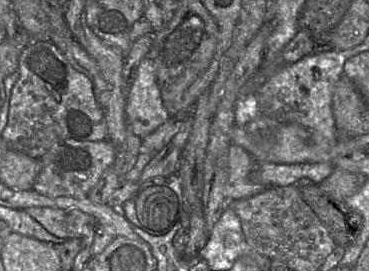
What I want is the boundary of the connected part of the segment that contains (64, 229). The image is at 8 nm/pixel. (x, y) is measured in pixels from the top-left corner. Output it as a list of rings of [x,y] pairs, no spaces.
[[[46,207],[24,209],[40,223],[50,234],[63,239],[82,238],[95,233],[95,219],[79,210],[61,210]]]

